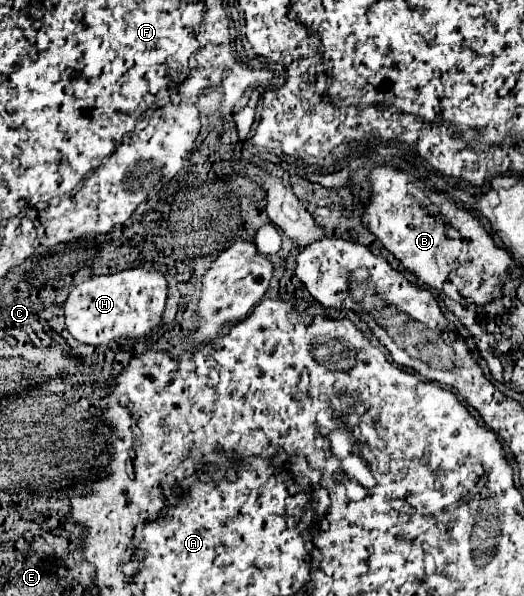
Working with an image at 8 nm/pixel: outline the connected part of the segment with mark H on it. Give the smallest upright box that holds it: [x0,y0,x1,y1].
[64,269,168,345]

